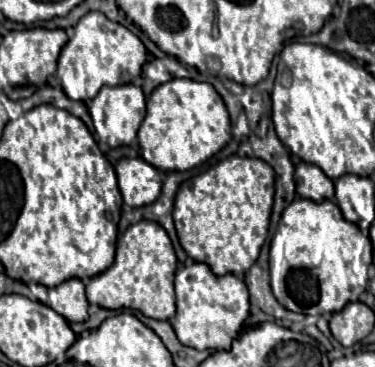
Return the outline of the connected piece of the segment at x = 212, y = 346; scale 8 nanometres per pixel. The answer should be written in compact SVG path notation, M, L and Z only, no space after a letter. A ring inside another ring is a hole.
M191 264L175 274L177 314L171 326L183 346L195 350L231 350L245 318L249 316L249 292L243 280L233 274L215 276L207 264Z

